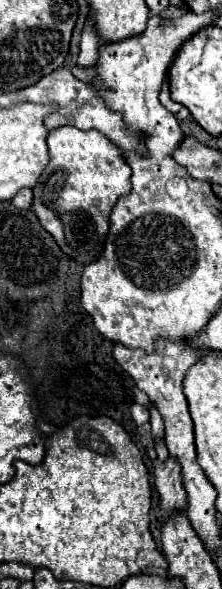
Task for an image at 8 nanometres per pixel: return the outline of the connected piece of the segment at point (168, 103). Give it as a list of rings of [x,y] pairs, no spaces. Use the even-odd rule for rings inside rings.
[[[168,78],[162,82],[162,90],[160,90],[160,102],[172,112],[172,114],[176,114],[176,108],[182,108],[178,102],[174,102],[172,98],[170,98],[170,86],[168,86]]]

